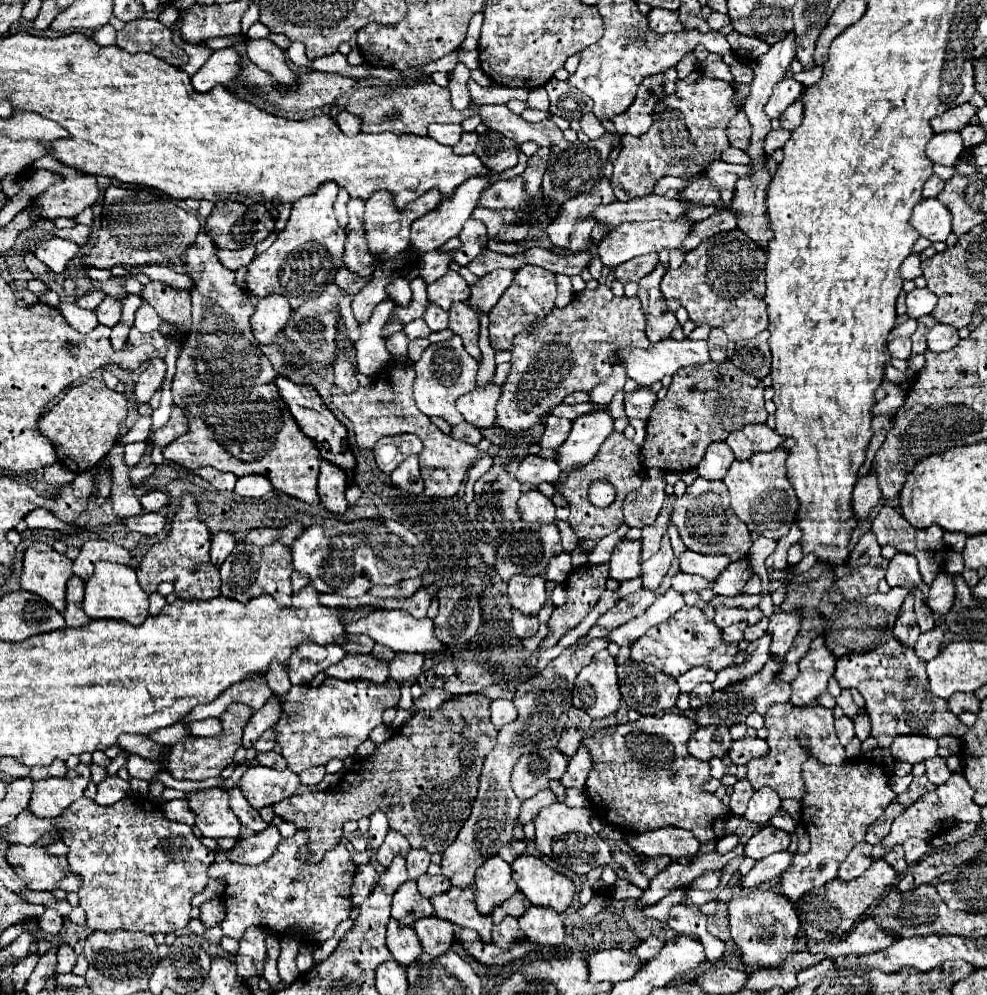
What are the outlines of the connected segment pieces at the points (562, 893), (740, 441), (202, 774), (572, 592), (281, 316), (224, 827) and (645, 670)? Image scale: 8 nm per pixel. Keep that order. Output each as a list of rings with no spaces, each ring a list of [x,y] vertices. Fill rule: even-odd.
[[[520,856],[512,864],[512,876],[520,892],[534,904],[564,912],[574,898],[574,882],[552,868],[538,856]]]
[[[752,424],[738,432],[732,432],[726,444],[736,454],[736,460],[748,460],[758,452],[772,452],[784,441],[774,430],[766,424]]]
[[[230,704],[228,710],[220,716],[222,722],[222,732],[212,738],[182,738],[176,744],[172,744],[166,760],[166,770],[170,772],[172,778],[180,780],[208,780],[218,776],[226,766],[232,764],[234,752],[240,746],[240,736],[242,728],[252,716],[252,708],[248,704]]]
[[[598,564],[592,568],[576,568],[570,572],[566,582],[568,602],[554,610],[548,622],[550,634],[540,644],[538,652],[554,646],[560,640],[560,636],[578,626],[588,616],[588,612],[596,606],[602,592],[606,590],[606,580],[608,580],[608,564]]]
[[[266,296],[266,300],[256,302],[256,312],[252,318],[252,332],[260,344],[272,344],[274,334],[282,332],[292,308],[282,296]]]
[[[208,788],[202,792],[194,792],[190,794],[188,804],[196,812],[196,826],[202,832],[202,836],[208,838],[240,836],[240,822],[230,808],[226,790]]]
[[[628,660],[618,666],[620,692],[626,704],[640,714],[664,714],[676,706],[680,688],[676,678],[658,672],[652,664]]]

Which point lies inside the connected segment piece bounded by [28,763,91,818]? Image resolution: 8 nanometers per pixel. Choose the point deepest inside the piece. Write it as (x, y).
(52, 796)

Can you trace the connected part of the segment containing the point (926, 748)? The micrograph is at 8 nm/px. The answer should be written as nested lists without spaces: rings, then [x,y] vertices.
[[[898,736],[890,746],[890,754],[894,760],[918,764],[928,758],[934,758],[938,750],[938,740],[924,736]]]

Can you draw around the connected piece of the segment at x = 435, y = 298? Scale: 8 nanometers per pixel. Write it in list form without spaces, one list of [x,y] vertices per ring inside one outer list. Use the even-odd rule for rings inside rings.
[[[448,270],[442,278],[438,278],[434,284],[428,286],[430,302],[438,304],[444,310],[450,310],[452,302],[464,302],[466,296],[470,296],[470,286],[454,270]]]

